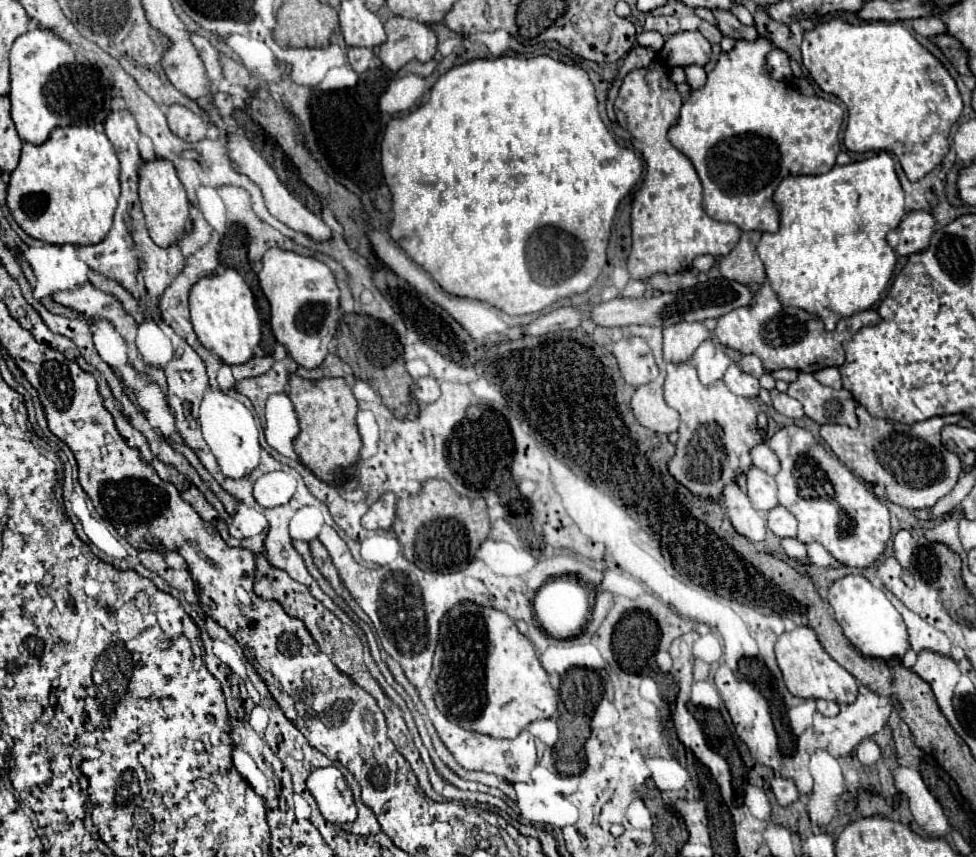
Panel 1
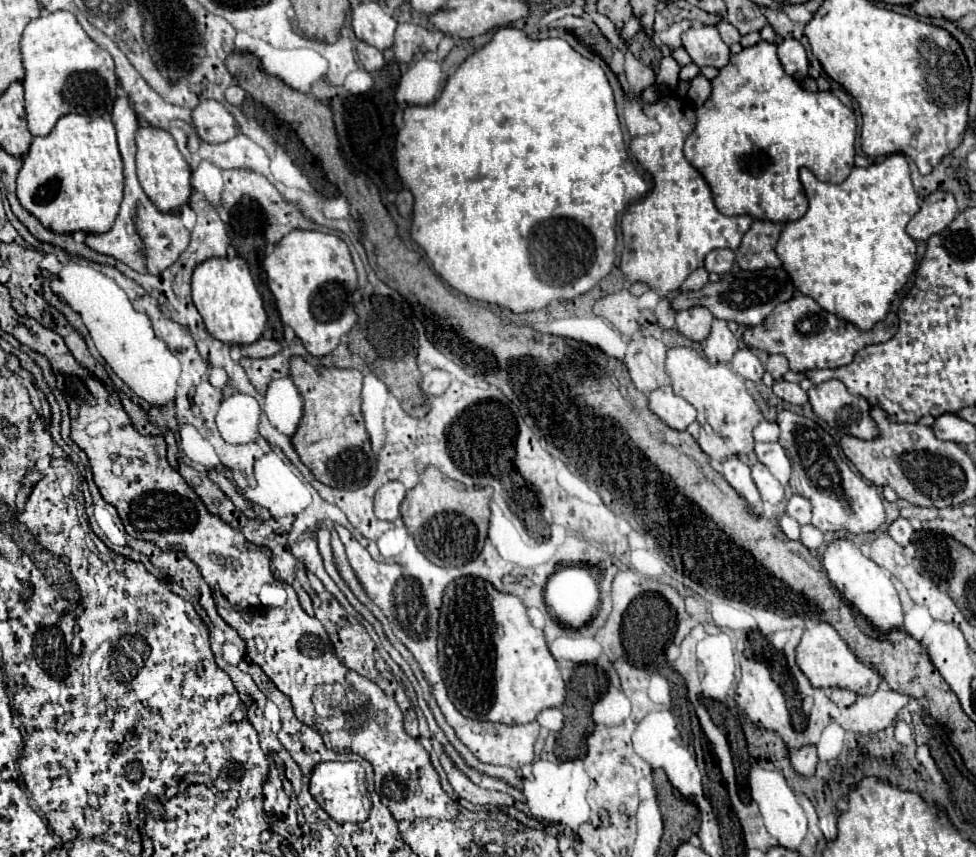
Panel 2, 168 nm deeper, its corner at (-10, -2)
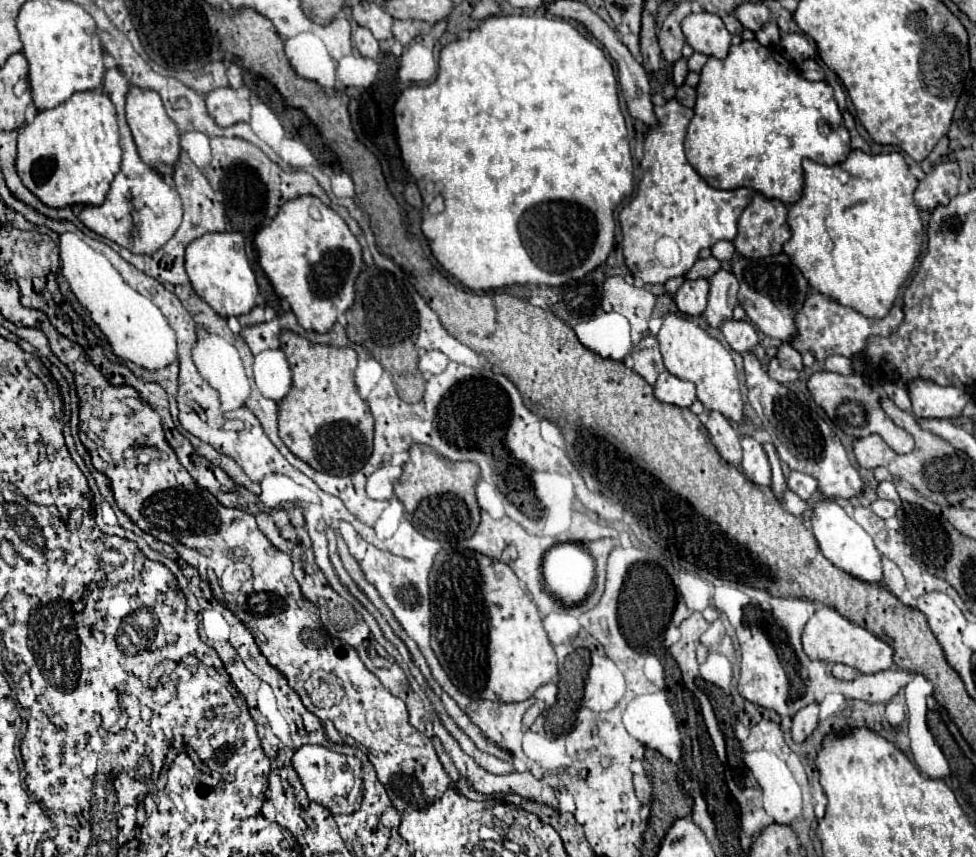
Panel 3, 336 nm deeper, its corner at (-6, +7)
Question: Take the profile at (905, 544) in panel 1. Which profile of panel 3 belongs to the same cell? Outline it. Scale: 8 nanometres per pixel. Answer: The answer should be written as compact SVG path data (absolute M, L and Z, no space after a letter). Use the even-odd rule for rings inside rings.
M876 499L876 501L870 505L870 509L872 509L878 517L882 517L882 519L896 517L896 511L898 511L898 507L896 507L892 501L884 501L884 499Z

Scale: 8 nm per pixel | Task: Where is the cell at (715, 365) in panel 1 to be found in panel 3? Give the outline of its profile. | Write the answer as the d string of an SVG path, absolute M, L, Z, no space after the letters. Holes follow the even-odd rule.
M720 269L710 279L710 295L704 317L712 329L718 329L722 327L724 321L732 319L732 309L736 307L736 293L738 293L738 281L732 273Z

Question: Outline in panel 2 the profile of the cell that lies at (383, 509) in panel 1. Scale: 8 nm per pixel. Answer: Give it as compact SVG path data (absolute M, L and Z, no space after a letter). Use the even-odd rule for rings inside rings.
M390 480L382 484L374 494L374 514L380 520L396 520L400 516L400 504L406 496L404 484Z

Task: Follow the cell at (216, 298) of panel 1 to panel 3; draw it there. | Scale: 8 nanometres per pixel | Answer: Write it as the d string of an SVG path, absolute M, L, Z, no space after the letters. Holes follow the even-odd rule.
M208 233L194 239L186 247L186 273L192 289L220 317L240 317L256 307L258 283L244 253L244 237L240 233Z

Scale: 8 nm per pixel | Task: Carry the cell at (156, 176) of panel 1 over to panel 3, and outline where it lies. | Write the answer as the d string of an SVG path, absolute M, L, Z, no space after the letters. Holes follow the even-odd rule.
M132 87L126 97L126 111L128 111L128 125L142 161L146 161L146 165L150 165L152 169L156 169L160 163L174 167L180 155L180 133L174 121L166 115L160 95L156 91L142 91L138 87Z

